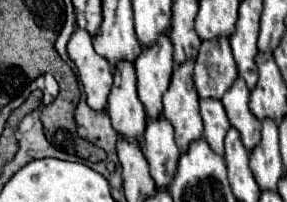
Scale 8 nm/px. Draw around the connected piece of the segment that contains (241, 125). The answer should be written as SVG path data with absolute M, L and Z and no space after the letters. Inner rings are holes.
M237 79L233 87L223 95L221 103L227 111L231 127L235 127L241 135L241 141L247 151L253 151L261 139L261 121L257 121L249 111L249 89L243 79Z

